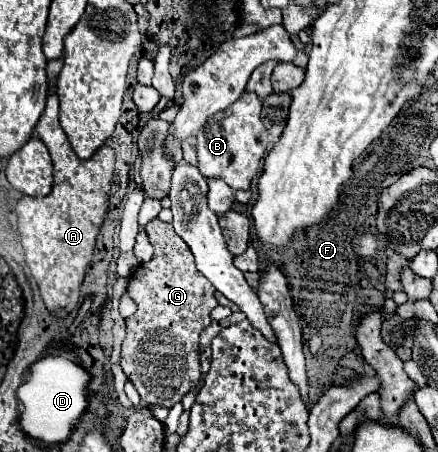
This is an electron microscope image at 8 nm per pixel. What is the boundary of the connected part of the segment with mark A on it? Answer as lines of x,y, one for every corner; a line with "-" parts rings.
49,61
47,63
47,77
51,85
51,95
47,97
45,111
35,127
39,139
47,145
51,159
53,159
53,179
55,185
47,197
21,197
17,203
17,225
21,235
21,245
25,251
25,263
39,285
41,299
51,315
57,319
67,317
77,301
79,301
79,287
83,283
87,265
91,263
95,237
99,227
105,219
109,207
109,191
113,179
113,165
115,153
111,147
99,147
91,159
79,159
59,125
59,103
57,95
53,93
55,79
61,71
63,61

